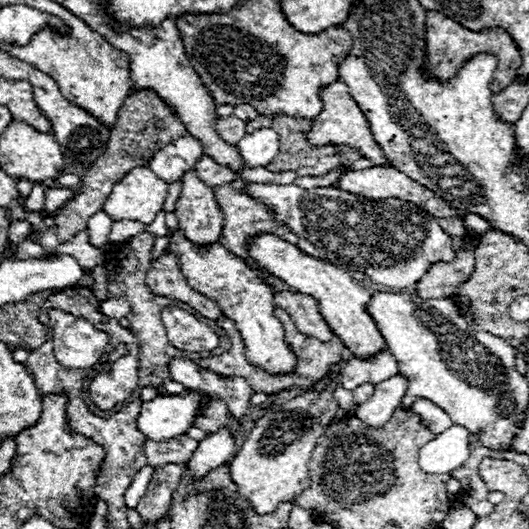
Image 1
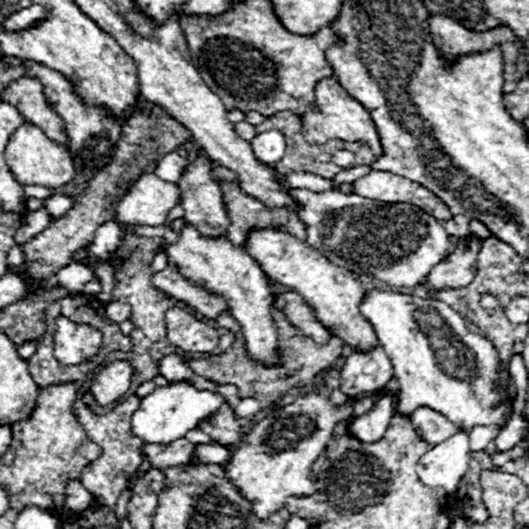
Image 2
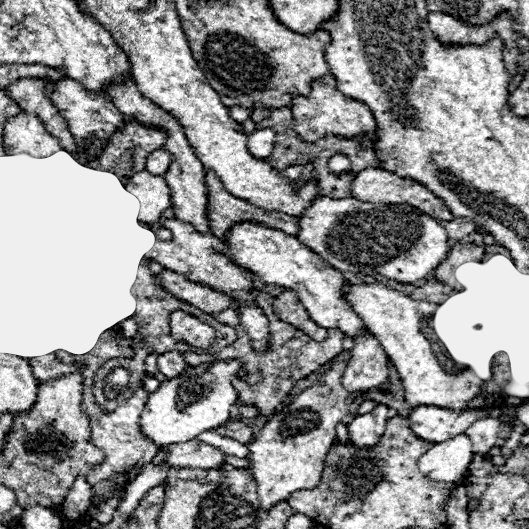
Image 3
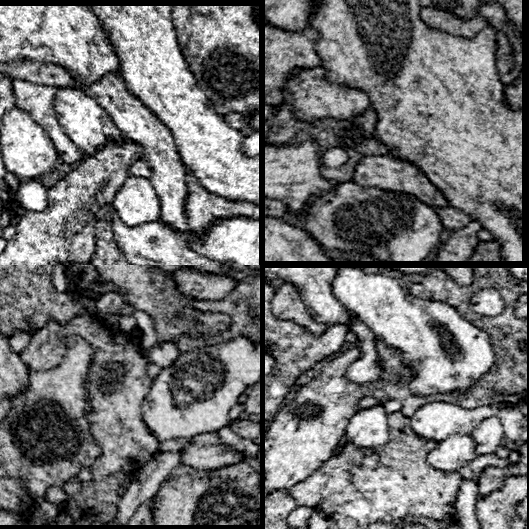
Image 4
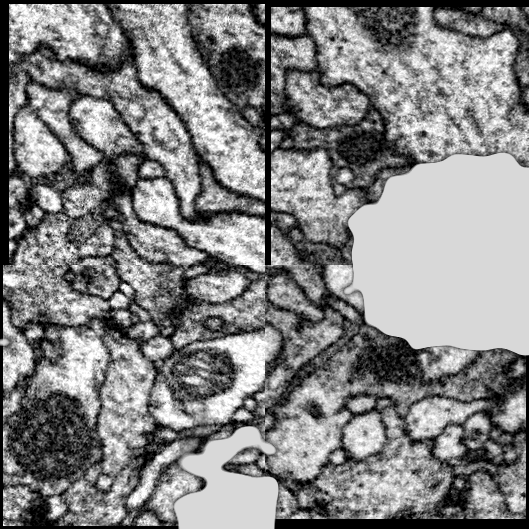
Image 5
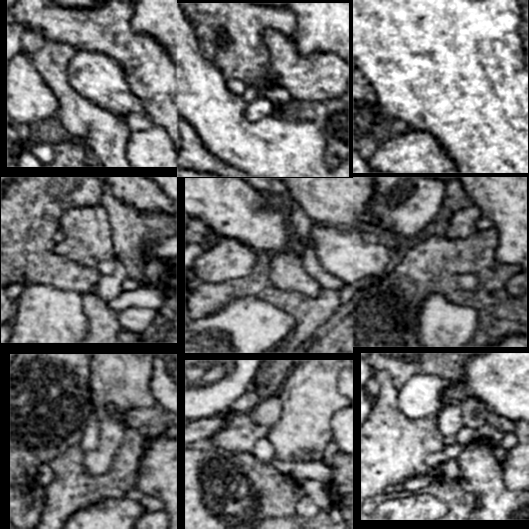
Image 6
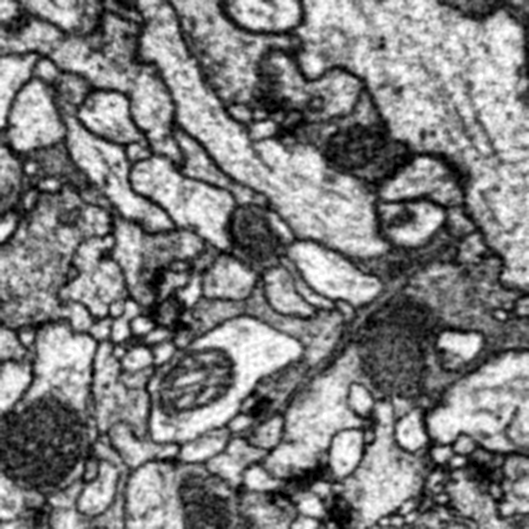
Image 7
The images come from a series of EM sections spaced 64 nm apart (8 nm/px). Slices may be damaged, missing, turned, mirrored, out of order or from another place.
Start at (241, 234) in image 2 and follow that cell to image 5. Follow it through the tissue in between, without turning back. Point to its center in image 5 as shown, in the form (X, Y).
(214, 200)

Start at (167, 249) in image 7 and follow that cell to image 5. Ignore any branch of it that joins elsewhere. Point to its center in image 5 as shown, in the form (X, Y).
(158, 288)

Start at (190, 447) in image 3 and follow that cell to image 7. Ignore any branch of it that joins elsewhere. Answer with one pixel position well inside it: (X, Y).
(238, 455)

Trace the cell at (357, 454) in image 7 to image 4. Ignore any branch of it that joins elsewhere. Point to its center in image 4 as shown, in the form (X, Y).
(368, 428)

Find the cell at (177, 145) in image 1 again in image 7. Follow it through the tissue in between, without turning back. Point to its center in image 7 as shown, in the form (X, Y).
(135, 153)

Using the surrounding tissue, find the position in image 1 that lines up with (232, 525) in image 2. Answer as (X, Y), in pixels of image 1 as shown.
(240, 520)

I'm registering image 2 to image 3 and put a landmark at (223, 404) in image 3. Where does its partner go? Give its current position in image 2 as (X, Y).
(216, 403)

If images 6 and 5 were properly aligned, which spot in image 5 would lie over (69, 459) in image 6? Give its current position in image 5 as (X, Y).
(78, 489)

